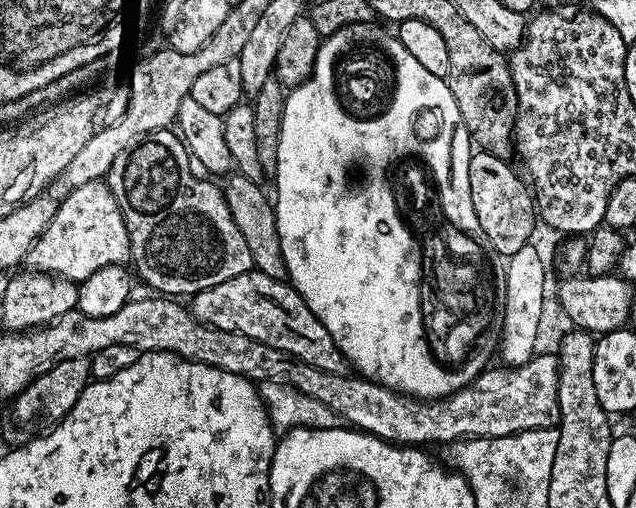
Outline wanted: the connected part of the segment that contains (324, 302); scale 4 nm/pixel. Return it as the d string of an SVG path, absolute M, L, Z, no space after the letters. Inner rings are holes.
M378 21L366 22L365 24L349 24L343 30L338 30L326 35L322 39L319 51L316 54L315 66L310 77L294 87L295 98L288 97L283 103L283 119L279 132L279 159L278 166L273 173L275 179L275 190L279 195L274 195L273 205L275 208L275 223L277 224L277 236L281 244L281 256L285 260L287 278L290 285L305 300L305 304L315 313L317 318L325 324L329 336L337 344L337 348L343 353L352 367L355 366L360 375L370 378L372 382L378 382L381 386L388 386L390 390L397 390L401 394L409 394L424 400L434 400L443 398L454 390L461 390L469 385L476 376L483 373L485 364L491 358L492 351L496 349L497 342L488 342L478 349L467 348L462 352L463 359L456 366L446 366L439 362L439 358L433 351L438 348L439 342L447 342L451 338L452 325L448 322L427 322L427 334L425 338L419 338L419 290L421 279L419 278L419 242L423 242L429 234L437 232L441 228L441 220L447 214L455 216L474 216L473 200L471 199L471 189L469 188L469 164L473 153L473 139L467 130L465 120L461 116L461 108L457 108L457 100L453 96L450 85L444 79L433 76L409 53L405 44L394 33L387 30L386 25ZM355 46L379 46L379 50L387 50L387 54L395 54L395 62L399 62L399 94L395 97L395 107L391 109L391 114L387 118L379 118L379 122L351 122L347 119L347 114L339 114L343 107L337 104L333 96L331 78L335 66L347 58L347 54L355 54Z

